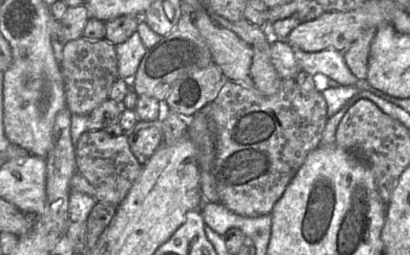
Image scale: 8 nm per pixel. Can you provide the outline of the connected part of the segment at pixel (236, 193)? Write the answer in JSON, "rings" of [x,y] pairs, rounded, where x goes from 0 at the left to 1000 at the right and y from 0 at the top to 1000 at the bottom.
{"rings":[[[554,310],[529,380],[512,404],[524,616],[517,686],[524,702],[534,792],[561,827],[598,851],[661,839],[671,796],[741,639],[749,608],[783,569],[800,471],[793,384],[776,353],[739,365],[720,310],[688,310],[678,357],[646,373]]]}

